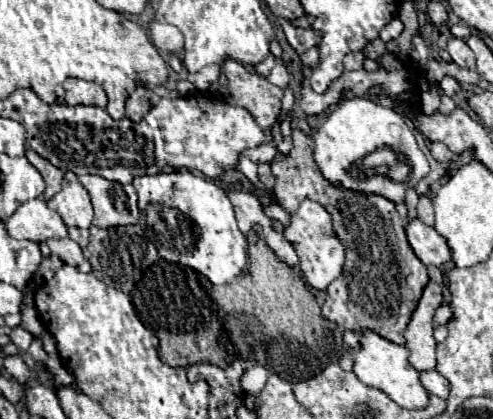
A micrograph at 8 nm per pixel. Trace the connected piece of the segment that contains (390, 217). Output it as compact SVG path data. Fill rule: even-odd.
M292 130L292 142L294 148L290 158L286 162L272 164L276 202L288 214L296 214L306 198L318 202L332 216L334 234L342 242L344 250L354 244L354 250L360 254L358 264L354 264L354 284L350 284L352 278L344 270L326 290L328 294L322 316L336 322L342 330L374 330L396 344L404 344L402 332L410 322L424 284L428 282L428 272L414 252L410 252L410 244L406 244L404 222L396 212L394 202L378 194L348 190L326 180L312 158L312 140L304 130Z

